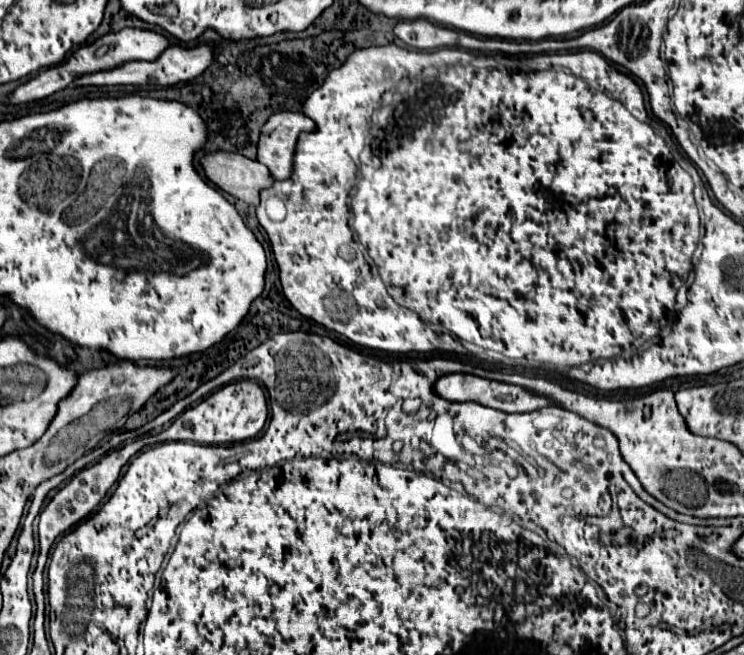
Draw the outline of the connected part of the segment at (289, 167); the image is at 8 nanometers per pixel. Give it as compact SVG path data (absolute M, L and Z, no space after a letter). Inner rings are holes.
M277 112L261 128L257 158L271 170L275 180L293 174L293 156L301 132L315 132L317 124L303 112Z

